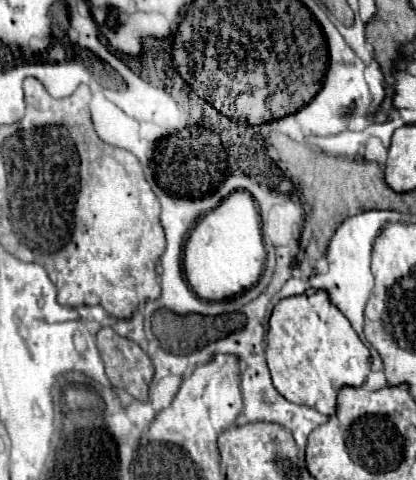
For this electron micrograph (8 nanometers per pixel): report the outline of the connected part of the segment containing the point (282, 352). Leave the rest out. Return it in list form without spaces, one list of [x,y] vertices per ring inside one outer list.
[[[307,289],[303,295],[281,299],[269,319],[267,331],[267,365],[275,389],[291,403],[315,407],[323,415],[333,415],[337,407],[337,393],[341,387],[361,387],[371,373],[369,349],[363,345],[347,317],[329,301],[327,291]]]

